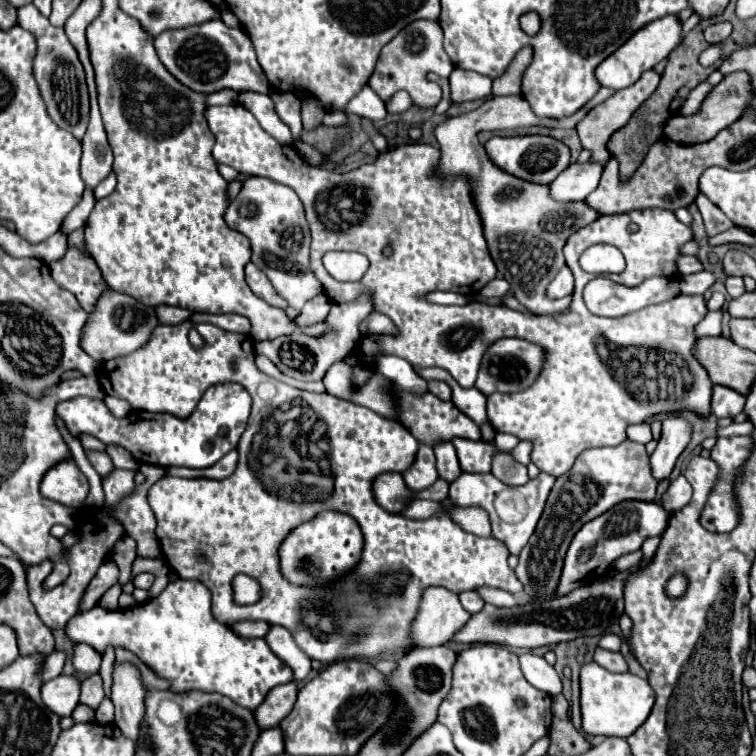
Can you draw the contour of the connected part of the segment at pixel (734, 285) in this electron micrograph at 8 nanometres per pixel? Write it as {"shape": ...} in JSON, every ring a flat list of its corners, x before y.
{"shape":[[728,277,726,279,726,291,728,291,728,295,730,297,740,297,740,295,744,295,746,293,746,287,744,287,744,281,742,281,742,277]]}

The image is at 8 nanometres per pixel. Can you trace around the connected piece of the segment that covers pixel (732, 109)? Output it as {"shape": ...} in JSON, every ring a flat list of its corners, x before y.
{"shape":[[730,73,726,75,716,87,712,87,712,91,706,95,706,99,702,101,698,113,694,115,674,115,668,119,668,123,664,125,664,135,676,143,702,143,708,141,712,137,716,137,722,129,726,129,728,125,732,125,742,113,744,107,750,99,750,79,746,73]]}

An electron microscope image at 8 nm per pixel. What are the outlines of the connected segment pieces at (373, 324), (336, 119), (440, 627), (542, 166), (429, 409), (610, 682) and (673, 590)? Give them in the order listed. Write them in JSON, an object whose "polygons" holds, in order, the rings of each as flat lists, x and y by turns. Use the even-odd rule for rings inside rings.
{"polygons":[[[370,313,368,319,362,321,360,333,366,335,366,331,370,331,370,329,374,333,390,333,390,331,394,331,394,325,392,325,392,321,386,315,378,315,378,313,374,315,374,313]],[[326,111,326,115,324,115,324,125,328,125,328,127,342,127,344,123,346,123,346,113]],[[428,587,422,593,420,607,410,627,412,645,428,647,442,645,470,619,470,613,462,609,458,595,444,587]],[[528,135,528,137,492,137,484,145,490,161,494,165,500,165,502,171,516,175,518,179,530,181,530,183,552,183,558,173,562,173,570,165,570,151,564,143,552,139,552,137,540,137,540,135]],[[394,387,398,393,398,405,400,405,400,421,402,425,420,441,434,445,436,441,442,439,452,439,452,437,464,437,464,439,480,439,480,427,476,423,472,423,472,419,468,419,460,409,456,409,456,405,452,401,442,401,432,393,426,395,414,395,414,393,406,393,398,387]],[[594,661,580,669,580,691,582,729,588,735,632,735,648,719,656,699,656,693,646,679,634,673,610,673]],[[674,575,674,577,670,579,670,583,668,583,668,593,670,593,672,597,678,597,684,589,686,589,686,579,684,579,682,575]]]}

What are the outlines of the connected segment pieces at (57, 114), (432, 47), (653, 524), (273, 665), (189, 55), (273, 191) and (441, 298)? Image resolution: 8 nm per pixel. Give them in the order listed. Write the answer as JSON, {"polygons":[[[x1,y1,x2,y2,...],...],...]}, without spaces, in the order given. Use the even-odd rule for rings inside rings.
{"polygons":[[[24,5,18,9,18,25,30,31,36,41,38,41,38,51,34,57,34,75,40,87,40,93,46,101,48,113,52,121,70,131,76,139,82,139,86,127,88,127,88,89,86,89,86,79,84,79,84,69,82,63,78,61,76,49,68,41,66,33,62,27,54,27,44,15,34,5]],[[414,21,404,27,388,45,384,45,376,69,372,73,372,89,386,101,396,91,406,89,414,99,414,105,434,107,442,99,442,87,436,81,428,81,428,73,436,73,442,79,448,79,455,66,448,53,444,51,444,33,438,21]],[[624,501,624,503,618,503,616,507,608,509,600,517,588,521,574,535,574,539,568,547,562,575,560,575,560,583,556,587,556,597,568,595,590,573,600,573,600,571,606,573,614,559,618,559,624,553,638,551,648,537,662,535,662,531,668,525,668,521,666,521,668,517,670,515,666,515,666,509,656,501,652,501,652,503,648,503,648,501]],[[178,579,174,583,168,583,168,587,154,599,148,599,146,603,128,607,128,609,116,609,106,611,102,607,92,607,88,611,82,611,74,615,66,623,66,635,74,643,86,643,94,647,98,653,104,653,108,647,128,647,142,663,146,663,158,677,166,679,170,683,170,691,174,693,188,693,188,691,204,691,204,693,220,693,230,697,236,705,254,711,266,697,266,693,282,683,288,683,294,679,292,669,278,659,264,639,246,639,236,635,230,627,218,623,210,611,210,591,200,581,184,581]],[[210,19,198,27,168,29,154,39,154,47,166,69,186,87,200,93,214,93,220,89,234,91,258,91,268,93,270,85,256,61,256,51,252,41,242,33,242,29,230,29,220,19]],[[248,177,242,181,242,189,238,197,228,205,226,223,230,229,240,231,252,243,252,263,260,267,280,297,294,309,302,309,302,305,324,293,316,275,310,269,310,229,304,219,304,209,298,195,276,181,266,177],[286,233,284,247,280,245,282,235]],[[432,291,432,293,426,293,424,299,428,303,438,303,438,305,466,305,468,303,466,295,452,293,452,291]]]}

